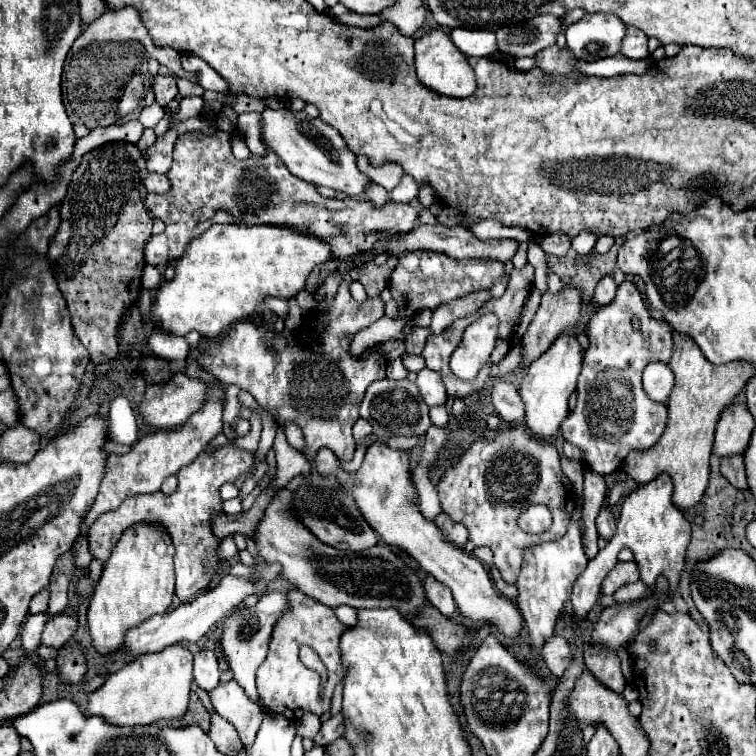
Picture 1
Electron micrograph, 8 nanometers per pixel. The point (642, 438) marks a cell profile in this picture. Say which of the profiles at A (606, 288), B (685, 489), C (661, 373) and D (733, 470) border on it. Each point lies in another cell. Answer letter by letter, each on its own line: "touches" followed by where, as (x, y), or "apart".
A: touches (613, 300)
B: touches (654, 443)
C: touches (642, 385)
D: apart

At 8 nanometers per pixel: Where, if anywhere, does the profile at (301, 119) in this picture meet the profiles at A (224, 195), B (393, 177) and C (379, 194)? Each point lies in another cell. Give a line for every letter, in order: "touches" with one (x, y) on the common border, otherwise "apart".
A: touches (288, 168)
B: touches (363, 171)
C: touches (366, 187)

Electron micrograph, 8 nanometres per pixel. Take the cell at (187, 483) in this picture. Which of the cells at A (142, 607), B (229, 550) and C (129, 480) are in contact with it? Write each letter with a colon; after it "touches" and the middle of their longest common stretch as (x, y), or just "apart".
A: touches (168, 536)
B: touches (217, 550)
C: touches (127, 498)

